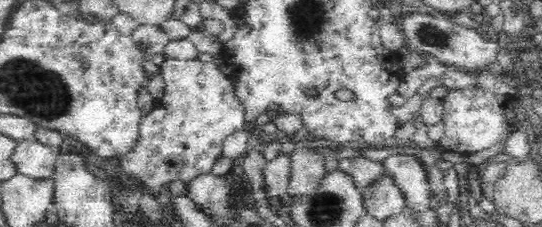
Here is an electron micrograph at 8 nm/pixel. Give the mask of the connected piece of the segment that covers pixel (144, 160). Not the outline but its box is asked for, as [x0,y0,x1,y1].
[116,57,246,197]

